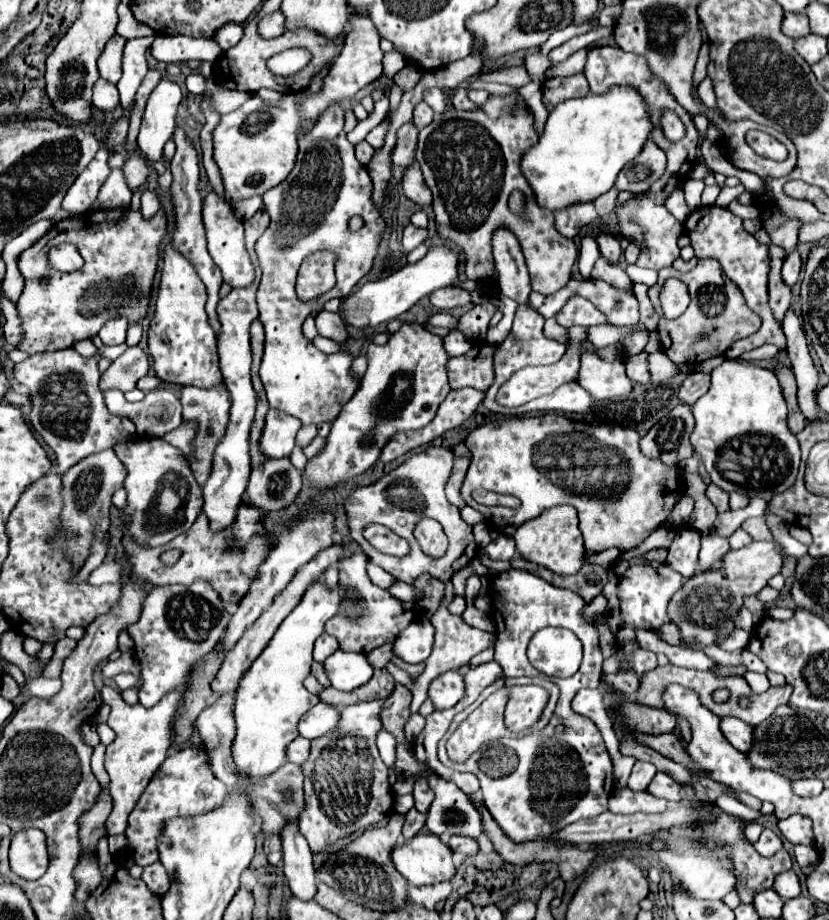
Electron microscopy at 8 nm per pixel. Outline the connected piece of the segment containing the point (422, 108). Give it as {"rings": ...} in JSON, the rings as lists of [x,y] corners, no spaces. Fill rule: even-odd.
{"rings":[[[418,103],[414,109],[412,123],[416,125],[416,129],[424,129],[424,125],[432,123],[432,117],[434,117],[434,111],[426,103]]]}

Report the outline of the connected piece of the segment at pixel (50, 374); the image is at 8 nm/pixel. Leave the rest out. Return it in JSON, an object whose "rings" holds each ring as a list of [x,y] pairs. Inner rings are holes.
{"rings":[[[74,349],[36,353],[24,363],[14,367],[16,379],[32,391],[32,415],[30,423],[38,435],[54,449],[58,475],[66,473],[72,465],[92,453],[114,447],[122,439],[132,439],[136,427],[132,421],[112,415],[104,405],[104,397],[98,389],[98,355],[82,357]]]}

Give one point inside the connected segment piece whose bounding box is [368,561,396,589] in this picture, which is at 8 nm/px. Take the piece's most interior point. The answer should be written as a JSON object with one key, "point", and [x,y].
{"point":[381,578]}

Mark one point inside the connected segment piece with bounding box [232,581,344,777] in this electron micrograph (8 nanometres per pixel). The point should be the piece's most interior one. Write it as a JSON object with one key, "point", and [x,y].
{"point":[271,698]}

